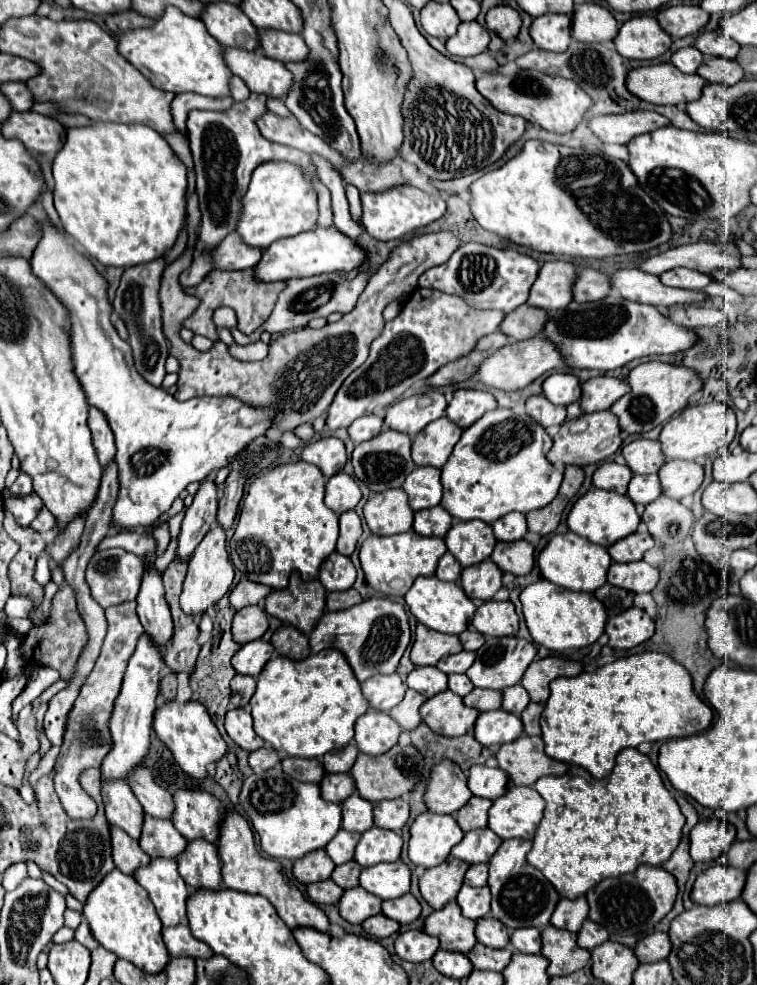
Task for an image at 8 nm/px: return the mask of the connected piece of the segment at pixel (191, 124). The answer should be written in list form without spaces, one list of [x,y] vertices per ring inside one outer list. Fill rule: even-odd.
[[[252,93],[246,101],[234,103],[230,111],[190,111],[186,121],[186,135],[190,141],[192,157],[194,157],[194,171],[196,171],[196,191],[200,197],[200,211],[202,211],[202,223],[198,241],[194,247],[194,261],[188,269],[180,273],[180,285],[182,287],[194,287],[198,285],[210,271],[212,261],[208,261],[208,253],[216,249],[216,245],[234,231],[236,217],[240,217],[240,201],[248,189],[252,171],[266,161],[290,161],[300,165],[306,175],[312,179],[312,187],[318,193],[318,205],[320,205],[320,227],[332,227],[332,203],[328,189],[320,183],[316,177],[316,169],[310,163],[310,155],[286,145],[272,143],[264,139],[256,127],[256,121],[266,113],[266,95]]]

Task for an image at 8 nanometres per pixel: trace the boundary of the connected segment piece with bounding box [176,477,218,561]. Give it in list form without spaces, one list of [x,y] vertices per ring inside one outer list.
[[[214,477],[202,481],[200,491],[194,497],[194,503],[186,509],[182,529],[178,535],[176,559],[188,561],[194,553],[196,545],[204,539],[204,535],[216,525],[216,509],[218,509],[218,487],[214,485]]]

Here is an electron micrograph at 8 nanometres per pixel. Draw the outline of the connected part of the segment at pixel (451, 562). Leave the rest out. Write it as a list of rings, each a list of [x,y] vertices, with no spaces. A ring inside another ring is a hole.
[[[444,553],[438,561],[438,569],[436,569],[436,577],[442,581],[458,581],[460,579],[460,563],[452,557],[452,553]]]

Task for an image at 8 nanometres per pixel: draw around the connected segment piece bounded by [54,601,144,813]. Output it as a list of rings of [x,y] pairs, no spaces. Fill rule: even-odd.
[[[136,601],[108,607],[106,621],[108,621],[108,633],[104,639],[102,653],[96,661],[96,667],[84,681],[80,695],[74,703],[74,709],[68,715],[68,727],[66,727],[62,751],[60,751],[56,767],[54,767],[56,769],[56,777],[54,777],[56,793],[62,799],[62,805],[66,807],[68,813],[70,811],[72,813],[96,813],[96,803],[92,801],[92,797],[88,797],[88,793],[80,793],[78,777],[88,767],[100,767],[104,755],[112,747],[112,739],[108,733],[108,719],[110,719],[110,713],[114,707],[114,699],[120,693],[120,685],[122,685],[122,677],[124,677],[128,659],[134,653],[140,635],[144,633],[142,625],[136,617]]]

